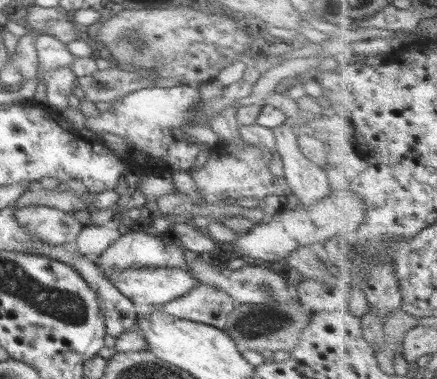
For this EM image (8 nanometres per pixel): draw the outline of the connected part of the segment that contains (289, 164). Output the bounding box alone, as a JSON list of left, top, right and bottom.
[274,121,330,208]

